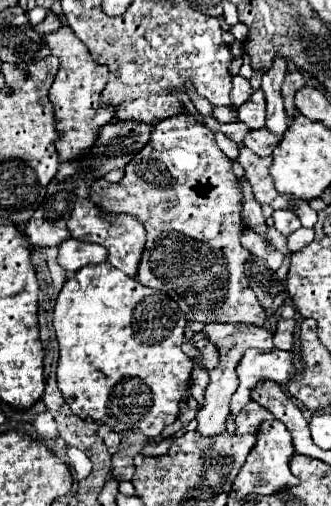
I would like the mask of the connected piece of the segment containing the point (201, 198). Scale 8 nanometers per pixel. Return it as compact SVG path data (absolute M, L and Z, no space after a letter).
M177 114L177 116L171 116L171 118L165 118L161 122L157 122L153 126L155 130L151 132L151 138L147 142L147 146L143 146L143 150L139 154L135 154L135 158L125 166L125 176L121 182L117 184L109 184L107 180L97 180L93 186L91 186L91 200L95 204L101 204L105 210L109 212L127 212L127 214L133 214L137 216L137 220L145 226L147 230L147 246L141 254L141 260L139 260L139 274L135 276L137 282L141 282L143 286L149 286L149 288L157 288L157 290L163 290L167 292L177 304L179 308L183 310L183 314L187 316L187 320L195 320L195 322L247 322L247 324L255 324L255 326L263 326L267 322L267 312L259 306L257 302L257 296L255 292L249 288L249 282L247 282L247 276L245 276L245 264L249 262L251 258L251 252L247 248L241 246L241 236L243 232L247 230L247 226L243 224L243 218L241 218L241 190L237 188L235 184L235 174L233 174L233 168L231 168L231 160L217 148L215 144L215 138L213 138L213 132L207 128L207 126L201 126L197 124L191 116L187 114Z

